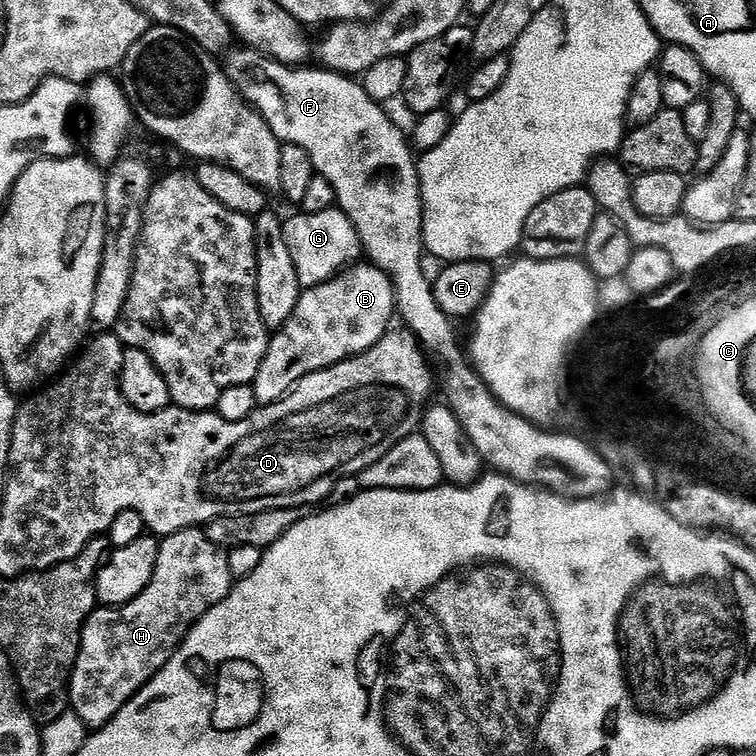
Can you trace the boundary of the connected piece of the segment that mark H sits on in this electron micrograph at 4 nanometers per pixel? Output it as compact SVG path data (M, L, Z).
M203 527L178 530L160 540L158 562L154 566L154 578L129 604L100 606L91 612L84 629L80 631L80 649L76 664L72 668L72 681L68 683L68 699L71 711L82 718L89 729L99 730L113 720L170 662L172 655L180 649L180 643L188 631L218 602L232 593L234 581L230 574L228 553L214 542L210 542Z

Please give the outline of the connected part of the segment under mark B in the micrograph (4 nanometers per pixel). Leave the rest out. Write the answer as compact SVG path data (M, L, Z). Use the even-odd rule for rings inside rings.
M371 262L357 263L325 284L305 289L294 314L269 339L268 352L254 381L257 401L275 404L302 378L370 351L389 331L388 323L396 315L396 287L391 277Z

